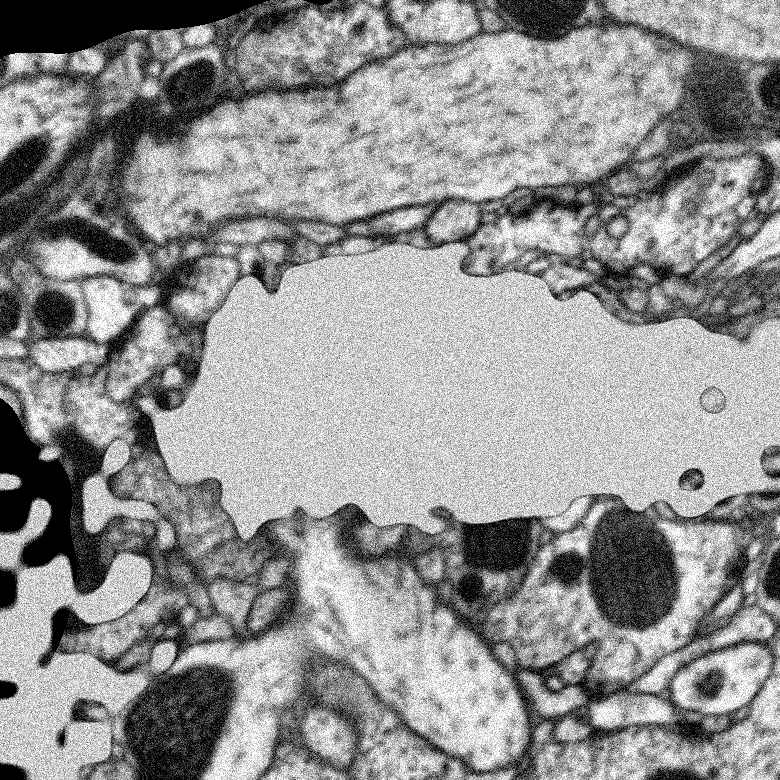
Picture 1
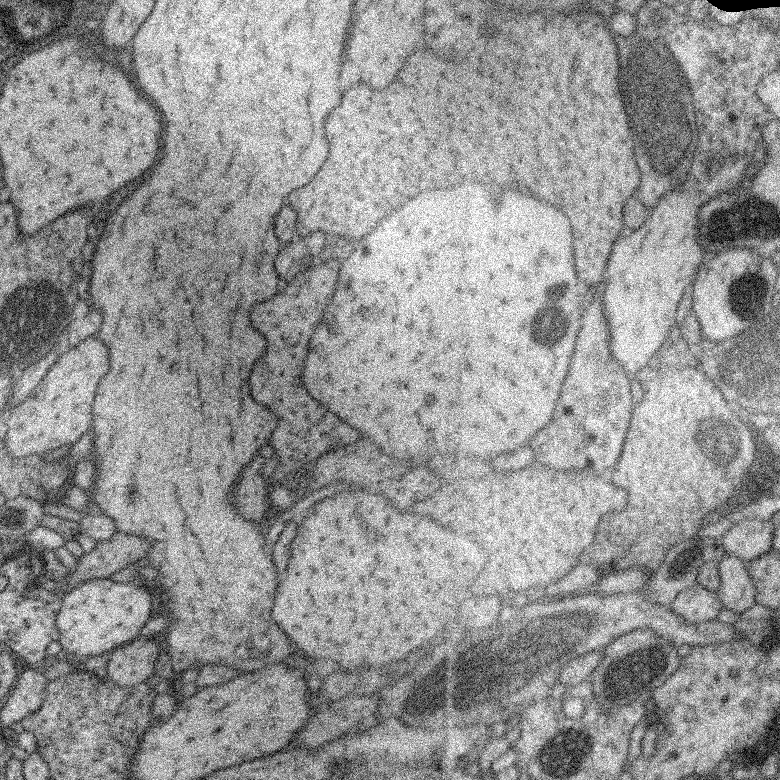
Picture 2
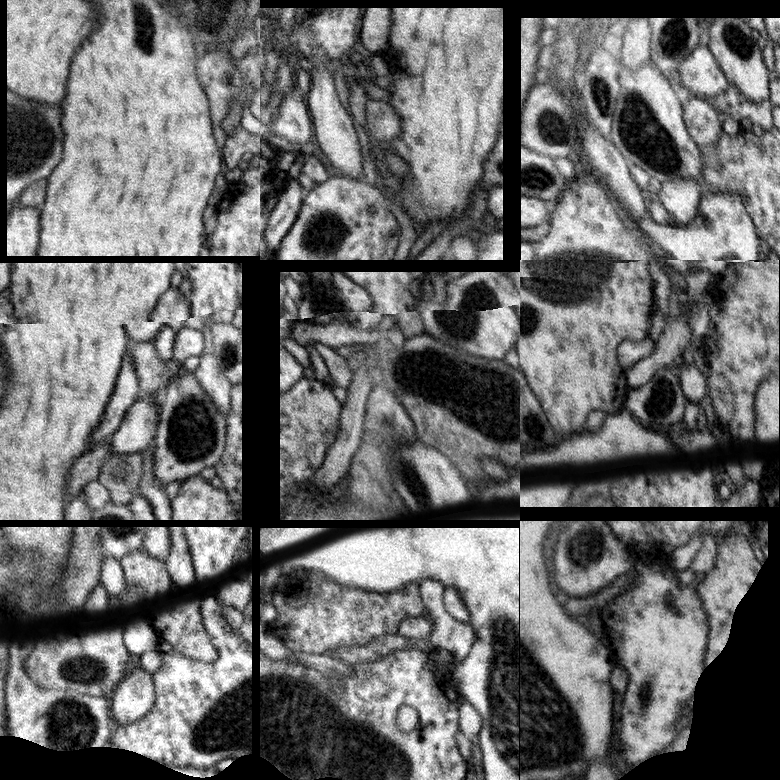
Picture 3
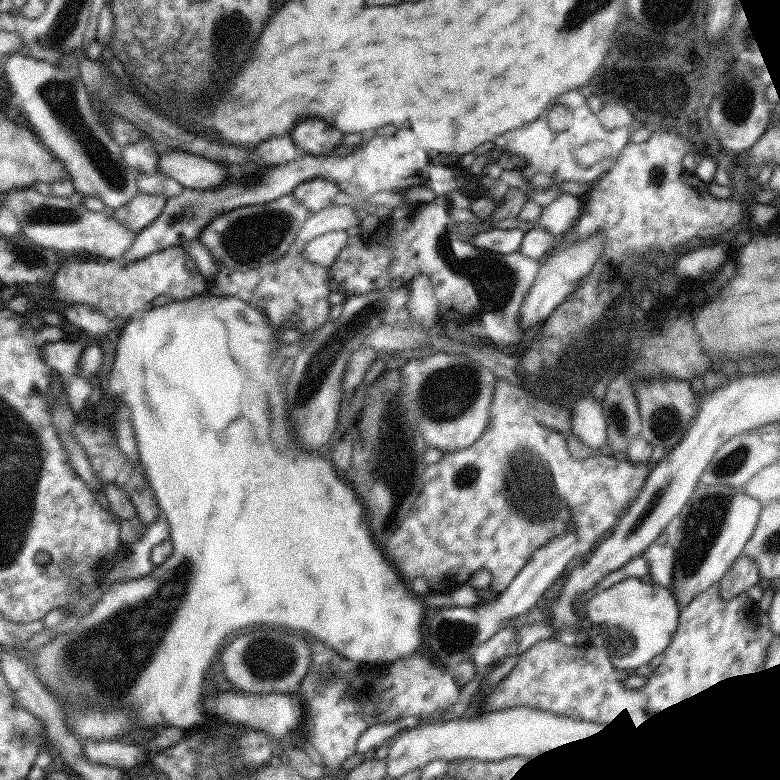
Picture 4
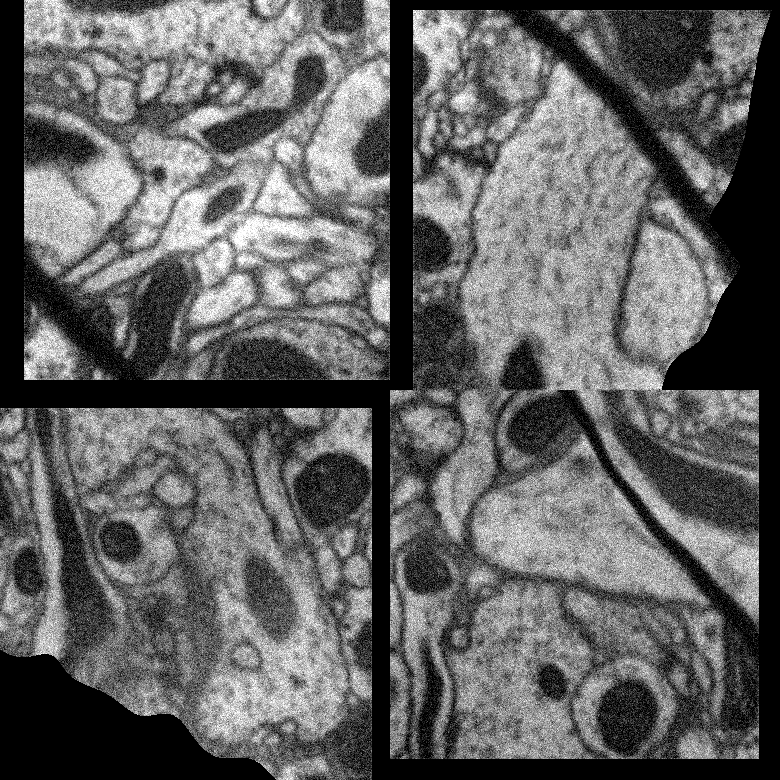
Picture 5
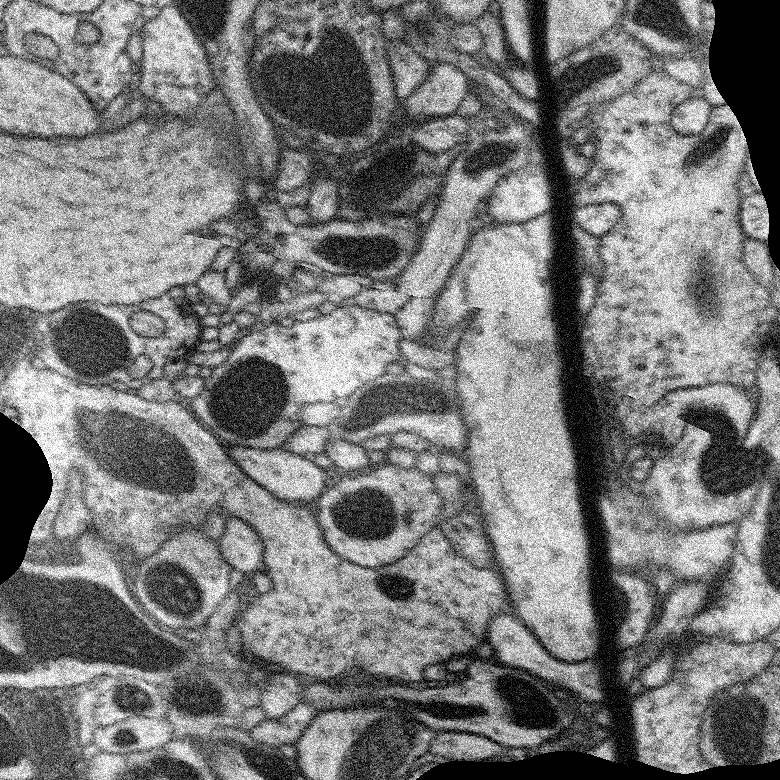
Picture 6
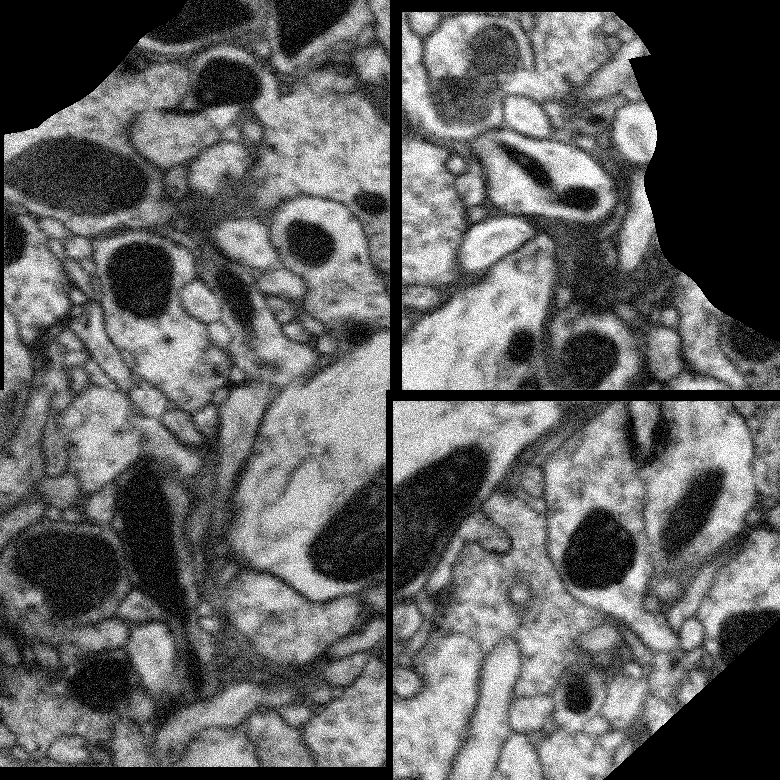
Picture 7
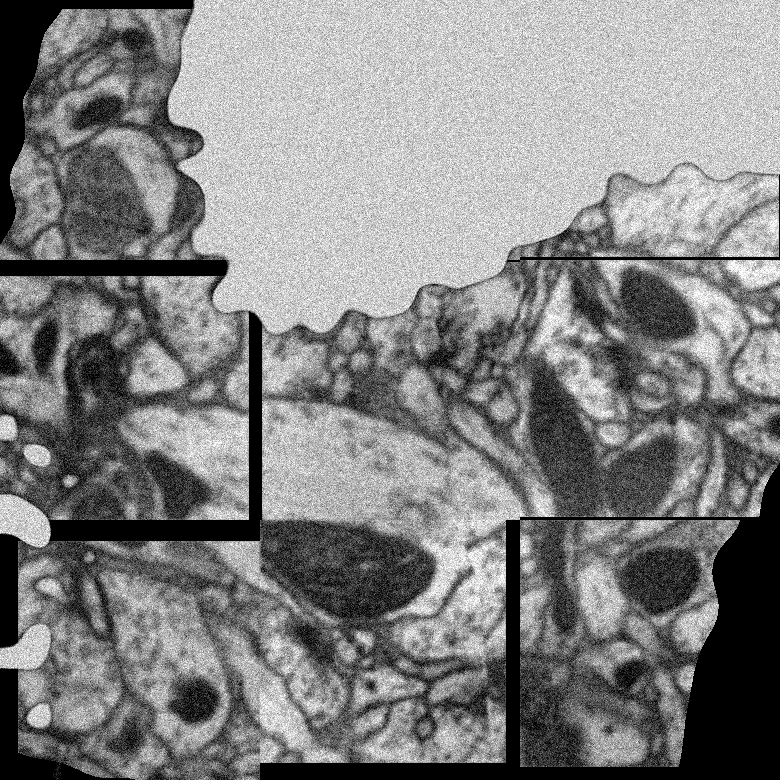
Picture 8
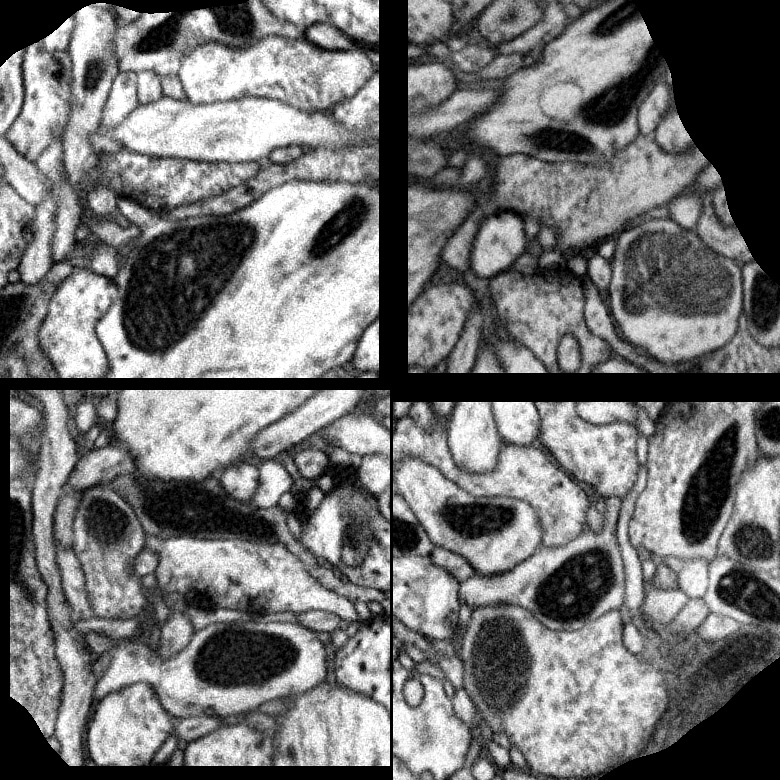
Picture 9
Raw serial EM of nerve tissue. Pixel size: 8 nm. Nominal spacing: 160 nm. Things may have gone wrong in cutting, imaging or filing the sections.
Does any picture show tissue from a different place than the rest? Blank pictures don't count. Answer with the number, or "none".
2

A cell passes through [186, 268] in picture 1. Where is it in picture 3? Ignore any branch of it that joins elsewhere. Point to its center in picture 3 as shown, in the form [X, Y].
[153, 576]

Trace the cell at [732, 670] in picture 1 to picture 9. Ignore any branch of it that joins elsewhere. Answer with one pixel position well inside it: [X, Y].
[671, 294]

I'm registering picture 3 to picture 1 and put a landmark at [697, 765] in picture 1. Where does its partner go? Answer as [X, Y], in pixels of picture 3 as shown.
[763, 270]

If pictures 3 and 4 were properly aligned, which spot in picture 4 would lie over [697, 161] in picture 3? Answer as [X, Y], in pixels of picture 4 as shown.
[702, 568]

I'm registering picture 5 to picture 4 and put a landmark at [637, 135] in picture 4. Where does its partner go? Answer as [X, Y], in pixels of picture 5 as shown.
[353, 701]

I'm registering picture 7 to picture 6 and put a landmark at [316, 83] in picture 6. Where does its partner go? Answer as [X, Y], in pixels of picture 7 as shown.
[52, 581]

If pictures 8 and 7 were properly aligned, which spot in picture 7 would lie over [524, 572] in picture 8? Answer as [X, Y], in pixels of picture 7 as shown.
[218, 622]

